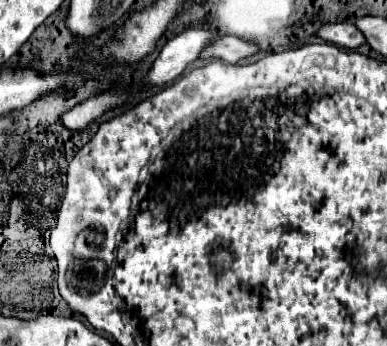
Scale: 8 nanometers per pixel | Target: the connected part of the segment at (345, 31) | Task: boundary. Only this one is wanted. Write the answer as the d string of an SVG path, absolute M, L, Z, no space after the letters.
M323 24L317 30L317 36L325 42L343 46L343 48L357 48L365 42L363 34L355 28L355 24Z

